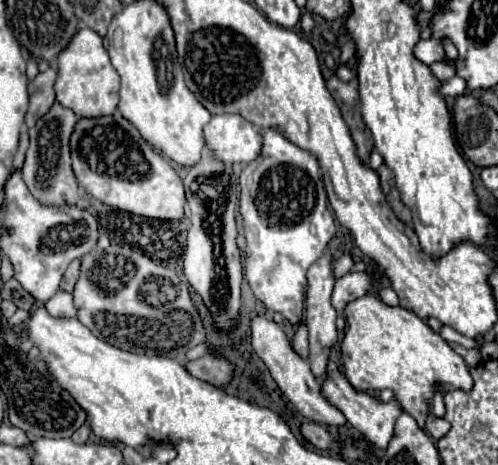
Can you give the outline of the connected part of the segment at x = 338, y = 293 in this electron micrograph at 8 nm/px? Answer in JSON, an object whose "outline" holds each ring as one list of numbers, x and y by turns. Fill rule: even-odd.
{"outline":[[348,272,346,276,336,280,334,294,332,294,332,304,338,310,338,314,342,314,342,308,348,302,368,294,372,288,374,288,372,274,368,274,368,272]]}

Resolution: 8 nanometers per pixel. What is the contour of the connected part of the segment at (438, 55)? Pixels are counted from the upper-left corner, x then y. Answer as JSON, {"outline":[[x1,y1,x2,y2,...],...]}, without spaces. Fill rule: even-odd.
{"outline":[[430,38,430,40,420,40,414,48,414,56,424,62,424,64,434,64,434,62,448,62,444,54,444,42]]}

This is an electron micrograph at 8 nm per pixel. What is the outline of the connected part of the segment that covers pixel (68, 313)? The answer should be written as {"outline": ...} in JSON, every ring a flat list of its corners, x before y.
{"outline":[[56,292,46,304,48,314,52,314,54,318,74,318,76,316,76,308,72,304,72,294,68,292]]}

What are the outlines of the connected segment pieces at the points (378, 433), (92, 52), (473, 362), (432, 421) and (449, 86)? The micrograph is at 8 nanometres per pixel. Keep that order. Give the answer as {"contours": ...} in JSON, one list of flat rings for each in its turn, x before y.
{"contours":[[[328,362,328,374,324,374,322,378,322,394,324,398,328,398,328,402,332,402,332,406,336,406,348,420,350,426,354,426,358,432,362,432,370,444,374,444,376,448,386,448,392,432,394,432,394,424,396,418,400,416,400,402,396,402,396,398,392,398,390,402,380,402,376,396,368,394,368,392,360,392,360,390,352,390,352,384,344,378,344,374,338,370,338,366,334,362]],[[86,26,70,40,68,48,58,56,58,80,56,80,56,100,68,106,78,118,100,118,114,114,118,106,118,72,114,70,110,56,102,44,102,38,88,30]],[[450,344,450,346,452,346,452,350,454,350,456,354,460,354,460,356,466,360,468,366,478,366,478,364,482,362,480,350,476,350,476,348,464,348,464,346,460,346,460,344]],[[428,404,428,416,426,416,426,432,434,438,434,440,438,440,438,438,442,438,446,432,450,430,450,424,444,420,444,418,436,418,434,414,432,414,432,404]],[[454,76,454,78,446,80,446,82,442,82,440,92,442,92,444,96,452,96,452,98,462,96,462,94,466,92,466,80,462,80,460,76]]]}

